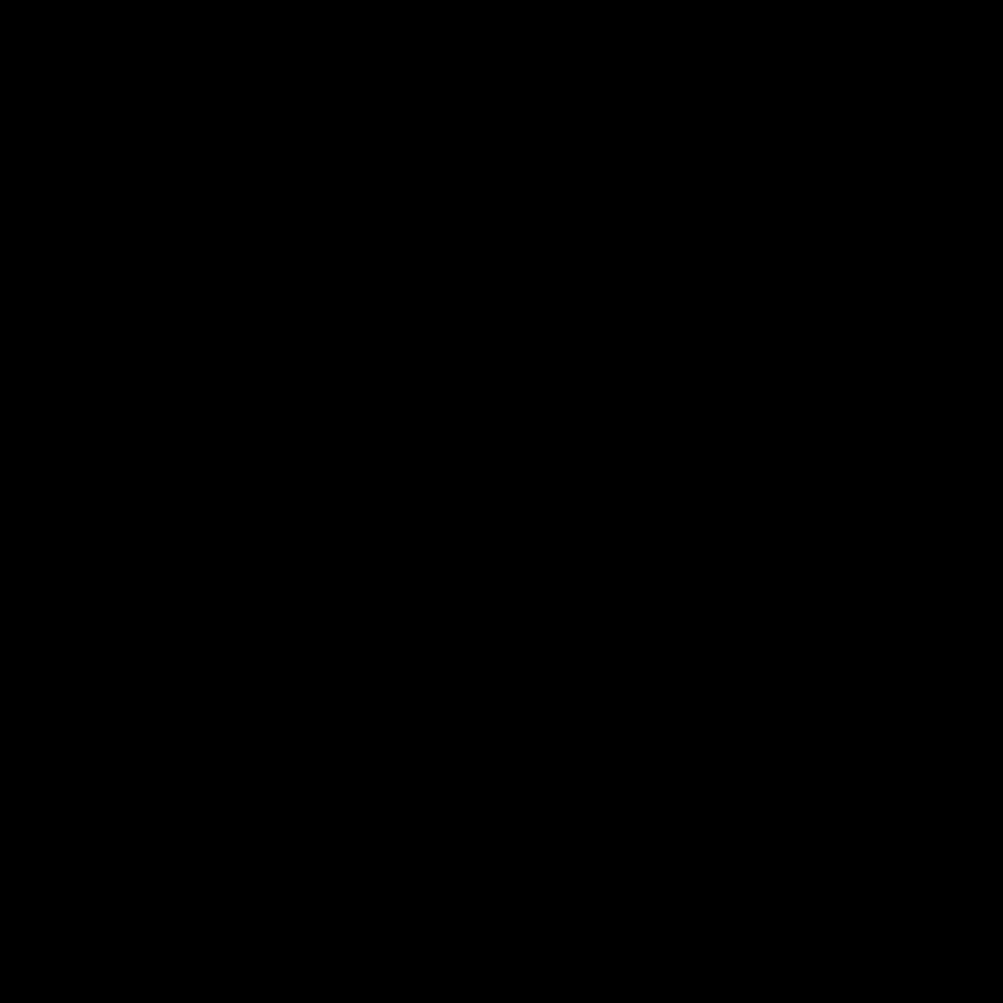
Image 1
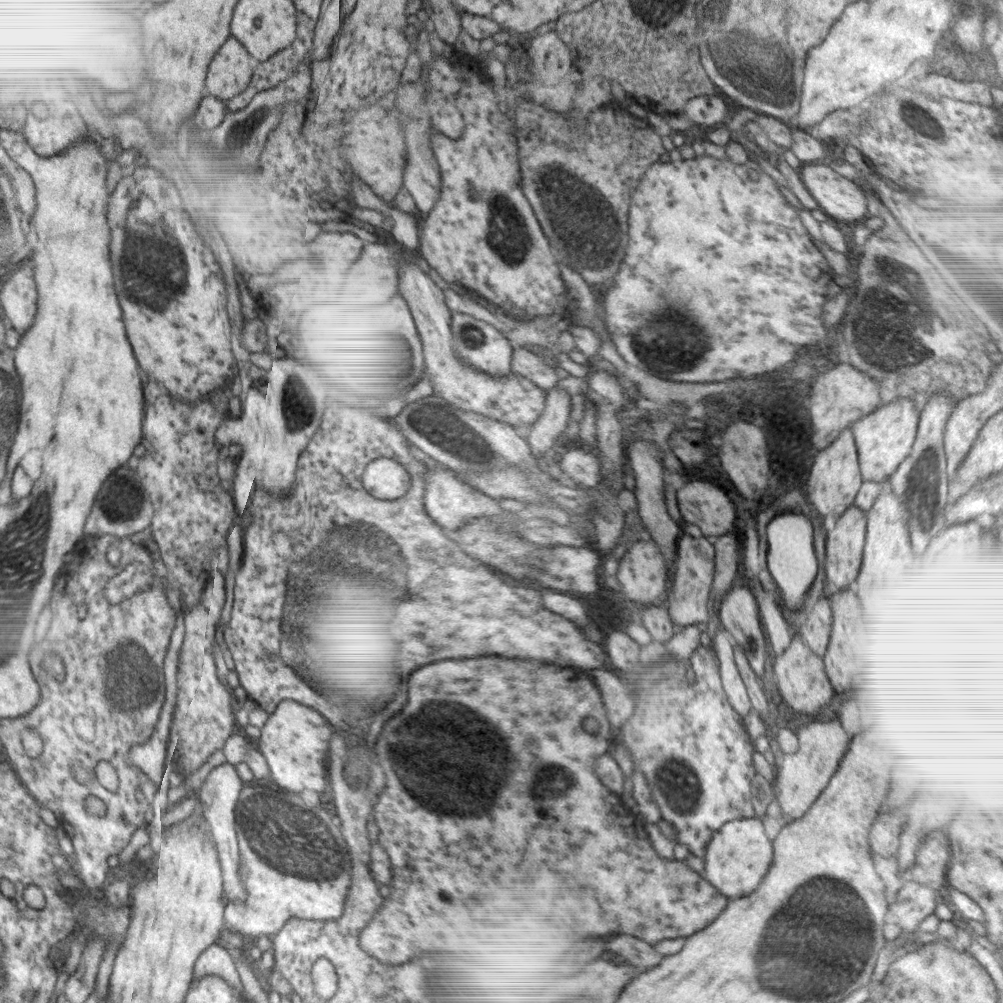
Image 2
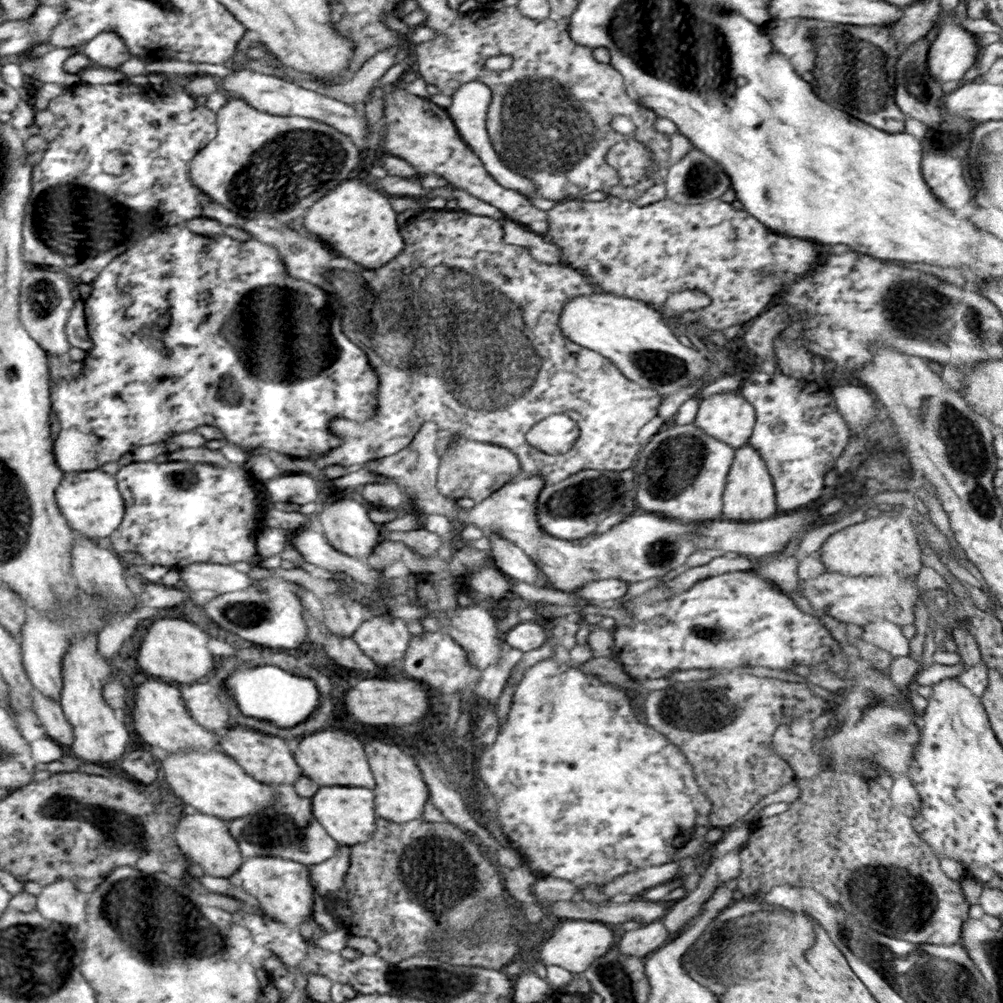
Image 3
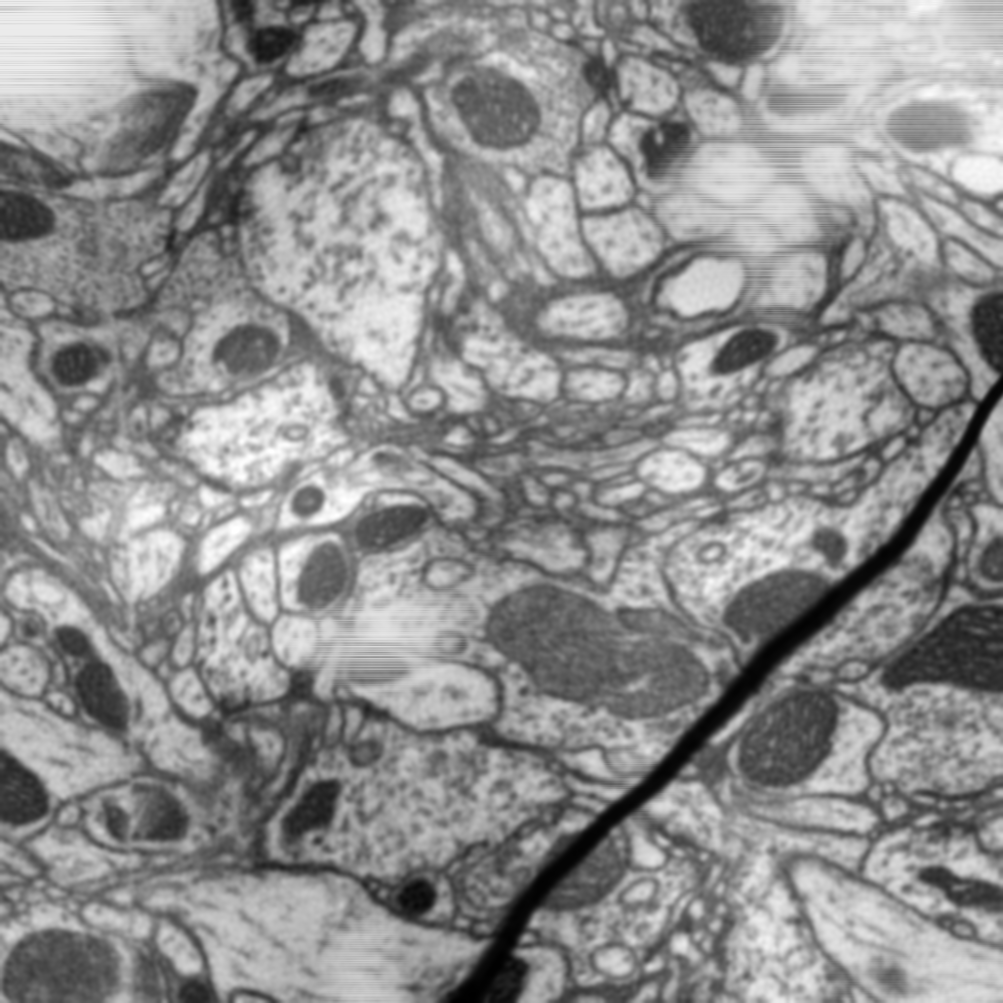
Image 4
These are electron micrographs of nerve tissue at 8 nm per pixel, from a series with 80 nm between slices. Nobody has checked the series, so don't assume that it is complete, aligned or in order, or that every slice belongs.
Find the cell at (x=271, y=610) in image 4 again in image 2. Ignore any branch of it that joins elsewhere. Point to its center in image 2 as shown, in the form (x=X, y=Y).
(x=373, y=281)

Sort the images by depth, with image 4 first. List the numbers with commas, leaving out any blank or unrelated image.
4, 3, 2

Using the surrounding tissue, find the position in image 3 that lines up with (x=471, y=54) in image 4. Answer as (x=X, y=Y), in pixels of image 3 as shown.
(x=447, y=917)

